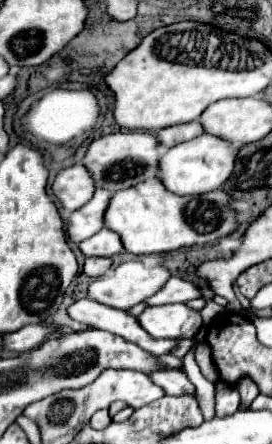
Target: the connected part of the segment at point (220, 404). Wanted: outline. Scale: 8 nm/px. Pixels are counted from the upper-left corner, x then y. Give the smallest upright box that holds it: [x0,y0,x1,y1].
[215,382,241,416]

